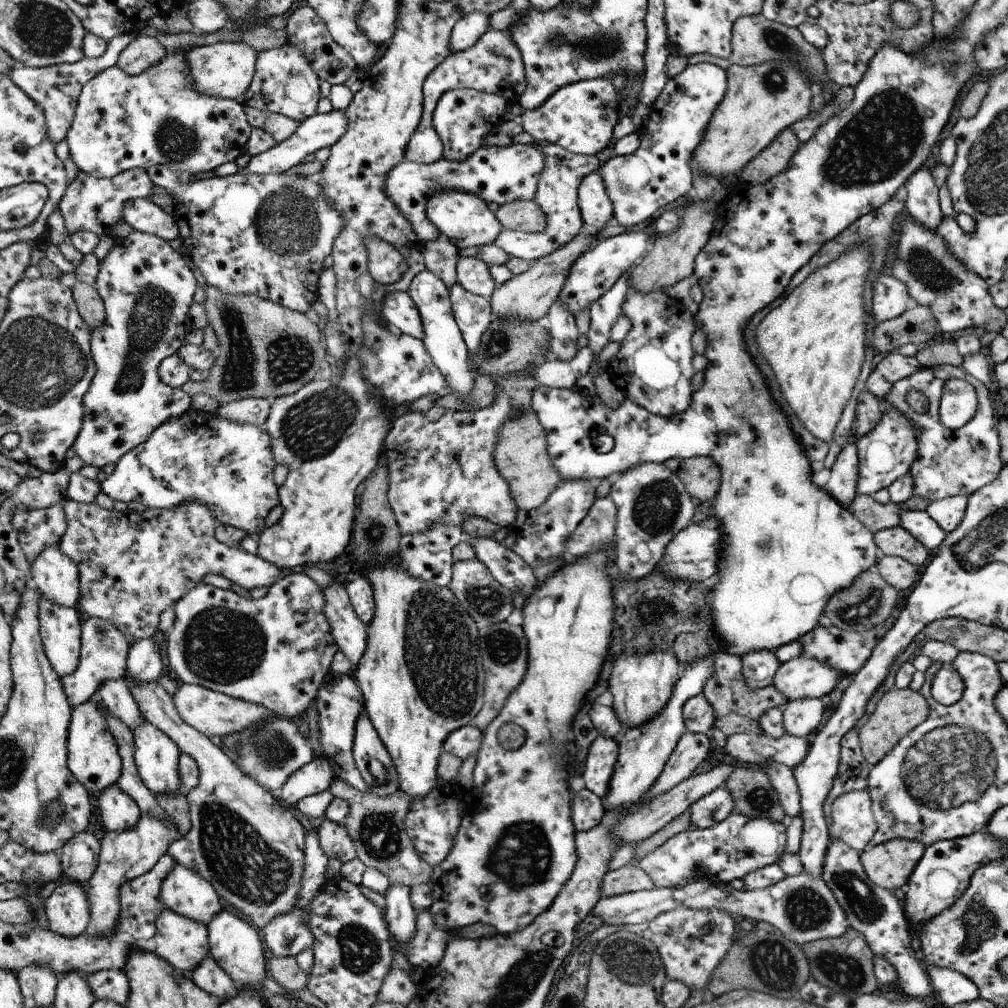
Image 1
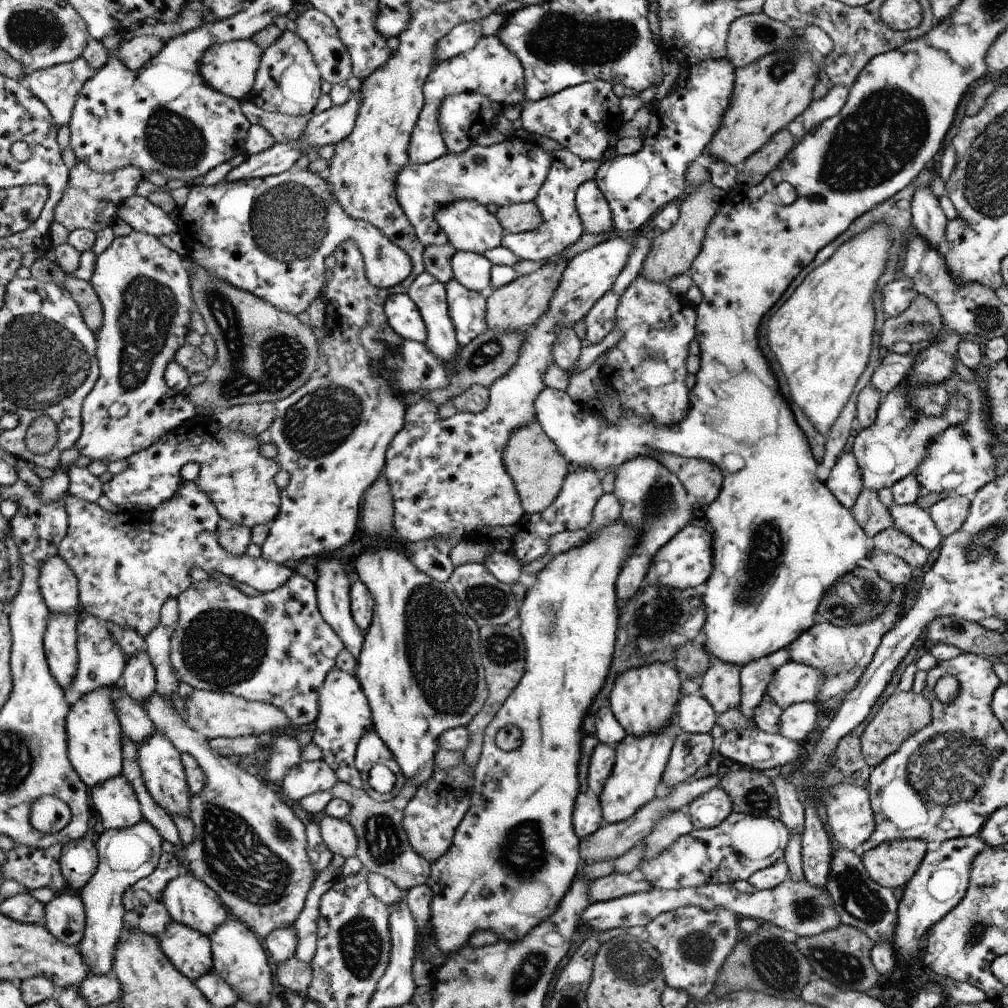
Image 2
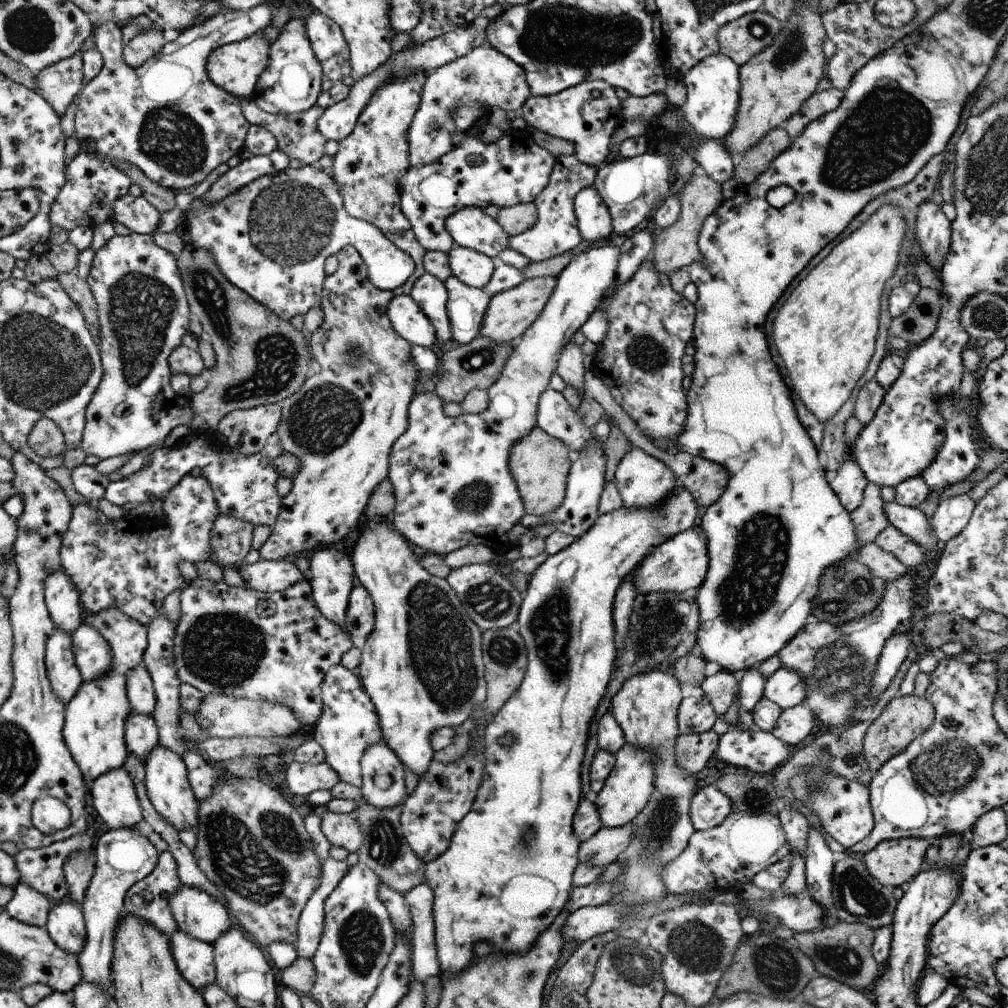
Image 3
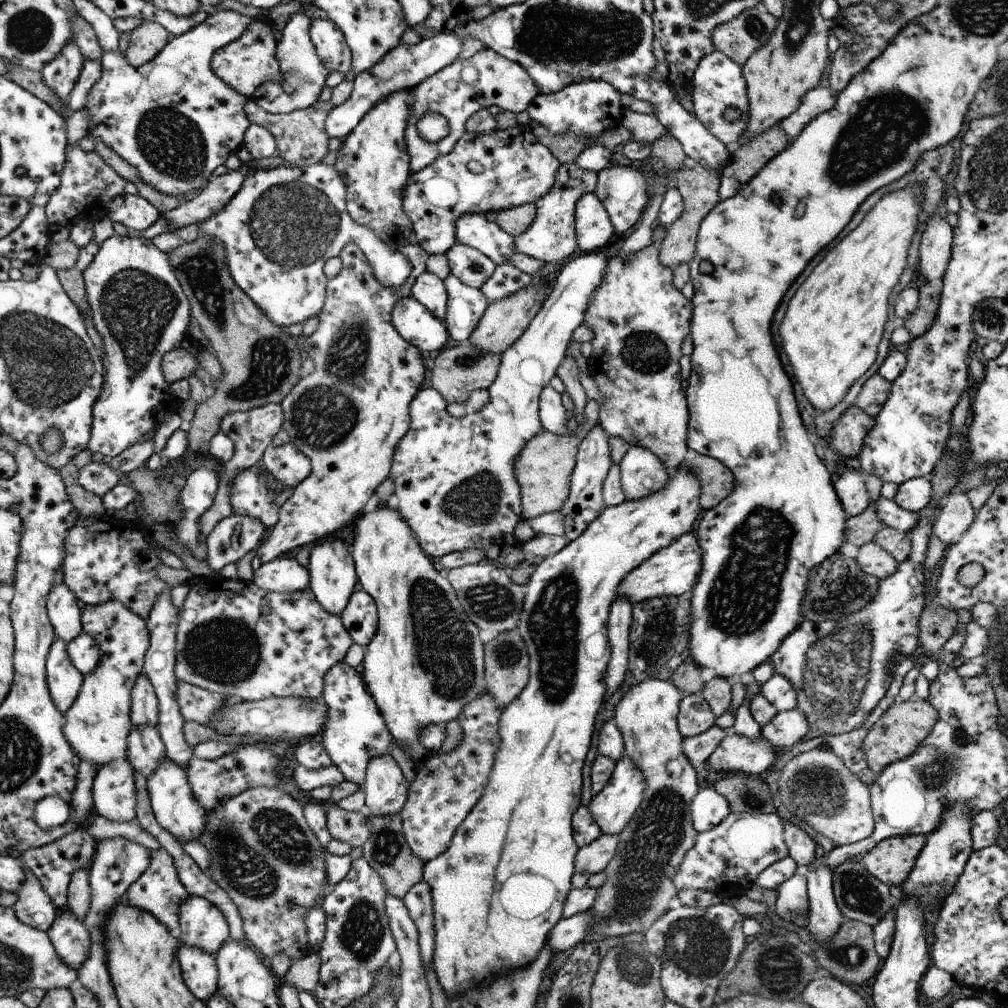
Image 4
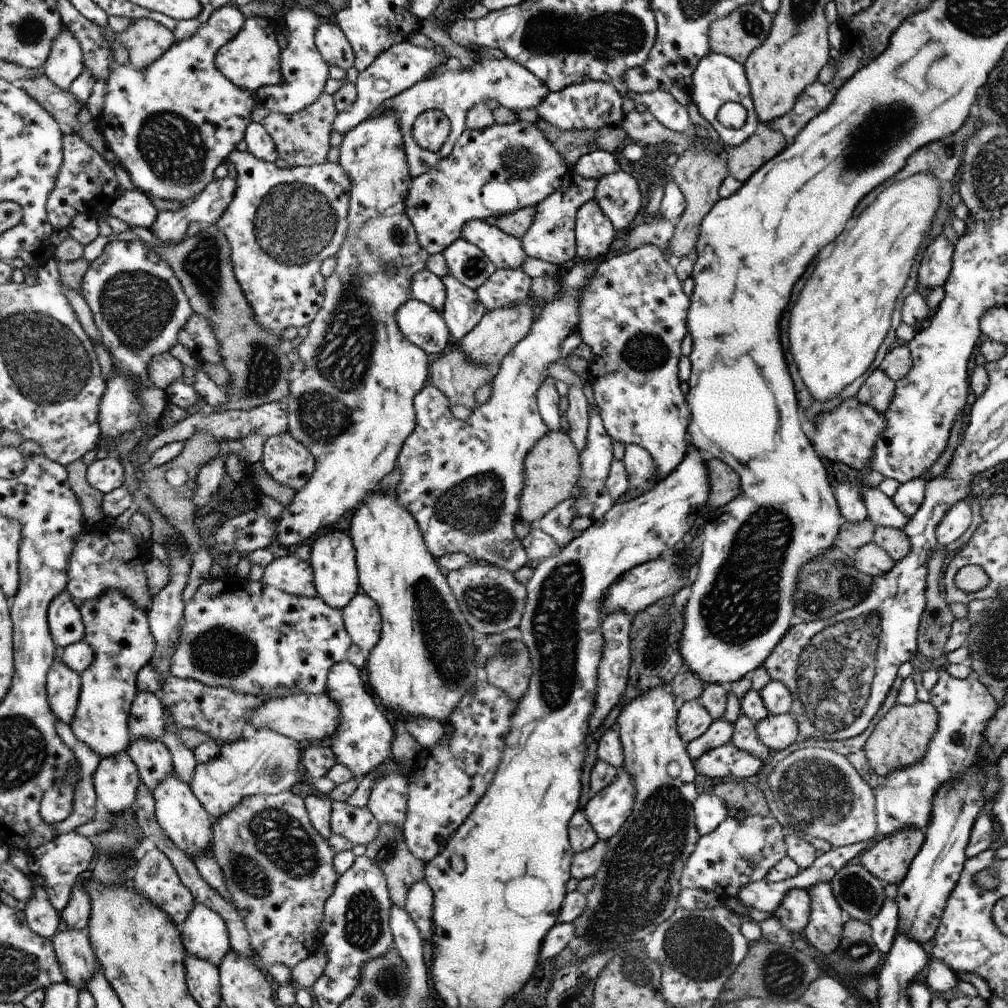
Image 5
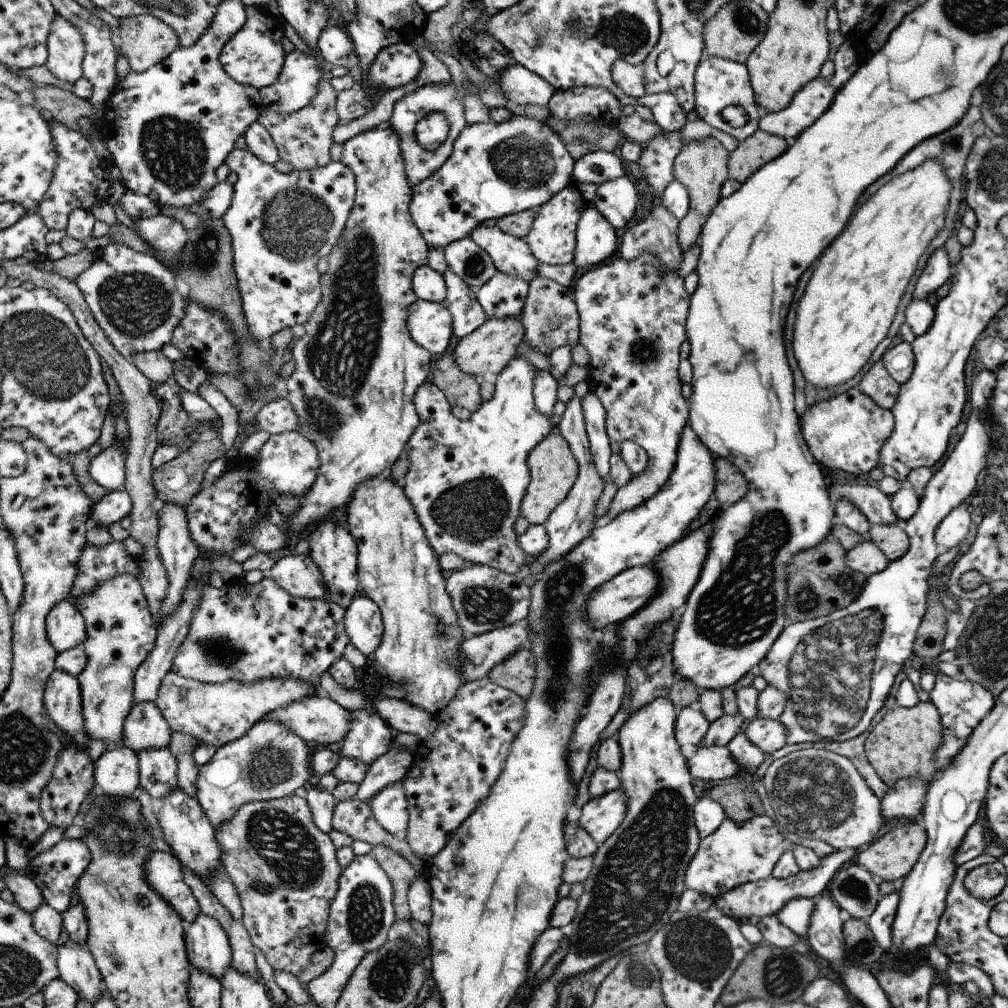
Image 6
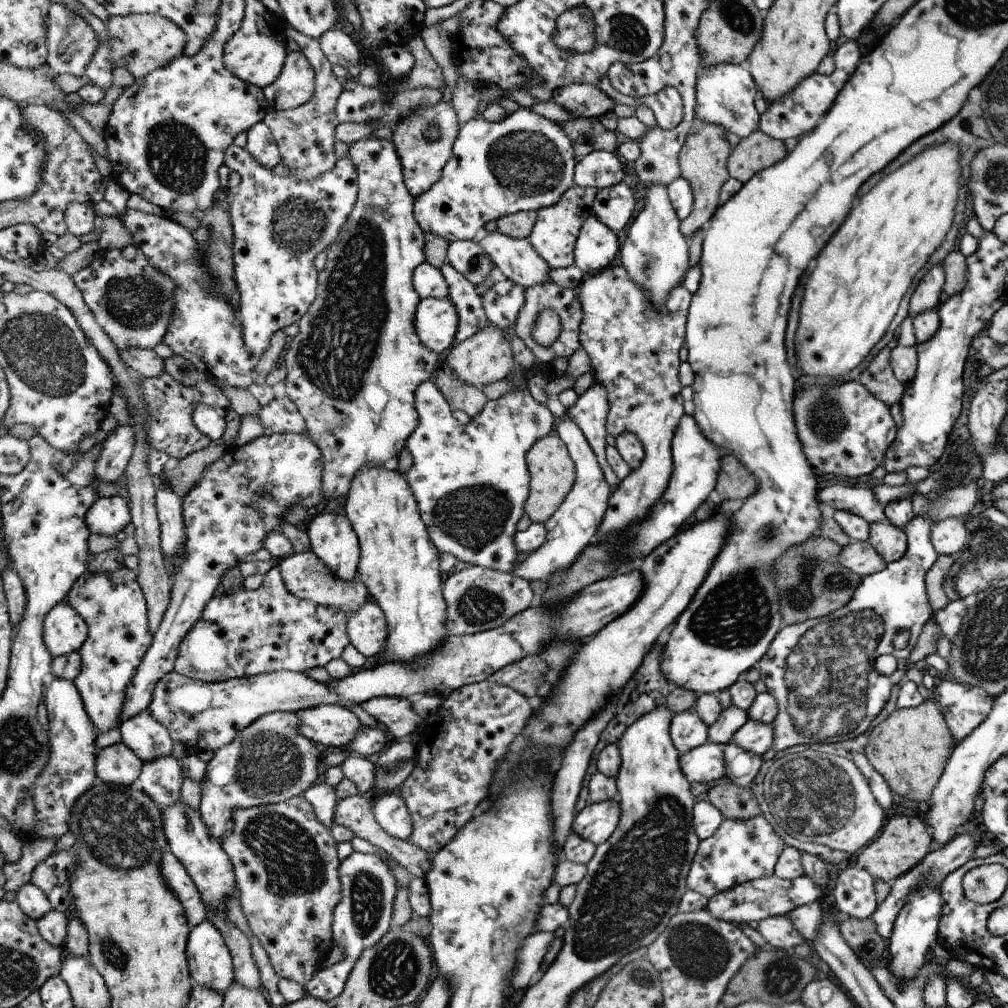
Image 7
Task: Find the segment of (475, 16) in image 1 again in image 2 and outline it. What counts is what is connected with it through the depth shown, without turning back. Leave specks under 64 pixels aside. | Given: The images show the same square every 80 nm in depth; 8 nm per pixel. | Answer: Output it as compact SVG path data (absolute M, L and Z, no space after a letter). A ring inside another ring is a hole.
M466 21L454 27L446 37L438 42L435 50L435 58L440 63L445 60L453 59L455 56L462 55L471 51L481 36L480 21Z

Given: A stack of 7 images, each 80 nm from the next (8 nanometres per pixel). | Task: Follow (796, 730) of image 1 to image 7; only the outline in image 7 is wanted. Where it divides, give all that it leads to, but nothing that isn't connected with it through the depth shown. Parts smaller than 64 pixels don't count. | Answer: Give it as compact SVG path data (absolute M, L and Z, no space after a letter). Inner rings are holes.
M749 720L732 735L730 742L746 752L762 756L774 747L775 736L774 726Z

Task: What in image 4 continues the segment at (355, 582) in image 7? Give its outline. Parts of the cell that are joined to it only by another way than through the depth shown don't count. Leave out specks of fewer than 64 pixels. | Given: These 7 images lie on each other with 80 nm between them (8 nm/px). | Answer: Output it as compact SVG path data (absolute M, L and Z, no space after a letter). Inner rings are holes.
M282 556L261 564L251 580L268 592L295 593L310 588L311 575L296 559Z

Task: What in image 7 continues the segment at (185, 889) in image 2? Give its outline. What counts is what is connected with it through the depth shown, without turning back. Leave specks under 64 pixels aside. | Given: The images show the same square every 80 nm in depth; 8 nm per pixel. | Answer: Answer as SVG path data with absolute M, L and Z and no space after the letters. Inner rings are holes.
M208 918L198 926L191 927L187 942L187 957L190 961L191 977L196 980L198 986L214 989L224 996L227 988L235 982L235 965L231 952L222 933Z

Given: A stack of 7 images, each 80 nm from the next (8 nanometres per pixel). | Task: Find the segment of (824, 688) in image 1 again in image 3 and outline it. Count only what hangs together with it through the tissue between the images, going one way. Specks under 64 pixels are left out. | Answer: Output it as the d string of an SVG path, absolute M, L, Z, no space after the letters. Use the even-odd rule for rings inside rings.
M780 667L765 682L764 697L782 710L798 706L807 696L803 677L795 670Z

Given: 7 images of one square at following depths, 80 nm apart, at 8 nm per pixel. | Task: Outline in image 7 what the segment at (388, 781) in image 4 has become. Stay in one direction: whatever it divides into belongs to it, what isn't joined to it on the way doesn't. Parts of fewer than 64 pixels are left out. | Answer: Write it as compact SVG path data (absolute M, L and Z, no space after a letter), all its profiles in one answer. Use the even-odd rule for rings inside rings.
M398 791L371 797L375 819L394 838L408 841L414 830L414 818Z

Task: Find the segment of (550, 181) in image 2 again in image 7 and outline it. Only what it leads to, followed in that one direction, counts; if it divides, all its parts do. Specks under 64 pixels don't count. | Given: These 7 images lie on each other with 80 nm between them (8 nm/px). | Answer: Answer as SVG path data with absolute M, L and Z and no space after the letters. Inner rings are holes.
M572 187L564 192L558 203L544 207L538 211L538 222L526 239L535 247L536 252L552 269L566 268L575 264L575 242L582 225L593 215L595 196L598 190L594 187Z

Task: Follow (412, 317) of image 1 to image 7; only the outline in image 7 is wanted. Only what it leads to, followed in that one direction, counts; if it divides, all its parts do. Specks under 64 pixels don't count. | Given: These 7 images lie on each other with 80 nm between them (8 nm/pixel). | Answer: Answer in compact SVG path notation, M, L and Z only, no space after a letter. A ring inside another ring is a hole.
M450 296L424 299L415 312L415 328L419 339L434 352L450 348L458 326L458 309Z

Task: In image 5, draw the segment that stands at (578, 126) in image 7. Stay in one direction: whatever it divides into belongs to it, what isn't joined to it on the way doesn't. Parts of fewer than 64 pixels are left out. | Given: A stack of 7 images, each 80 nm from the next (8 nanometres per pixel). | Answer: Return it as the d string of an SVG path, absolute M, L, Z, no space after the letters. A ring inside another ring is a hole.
M545 120L535 123L572 168L581 156L597 150L614 152L627 134L620 128L561 129Z

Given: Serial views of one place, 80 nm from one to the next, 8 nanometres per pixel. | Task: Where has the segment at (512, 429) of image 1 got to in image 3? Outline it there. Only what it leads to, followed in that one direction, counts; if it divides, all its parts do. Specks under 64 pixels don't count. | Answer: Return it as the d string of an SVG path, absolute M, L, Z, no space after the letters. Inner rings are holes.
M539 426L516 443L516 452L512 452L512 476L520 480L519 492L524 492L524 508L528 515L543 516L553 513L566 498L567 480L573 463L572 448L560 439L550 436Z

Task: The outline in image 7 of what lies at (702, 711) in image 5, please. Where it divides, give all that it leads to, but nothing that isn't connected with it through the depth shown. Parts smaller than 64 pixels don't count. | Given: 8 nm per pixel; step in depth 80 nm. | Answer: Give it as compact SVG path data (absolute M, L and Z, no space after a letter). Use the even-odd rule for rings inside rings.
M693 709L677 714L671 724L671 740L679 752L691 752L710 741L710 727Z

